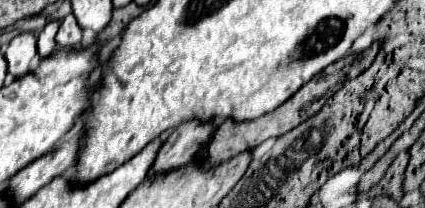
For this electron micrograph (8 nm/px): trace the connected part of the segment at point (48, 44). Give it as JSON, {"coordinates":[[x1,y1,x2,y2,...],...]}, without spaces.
{"coordinates":[[50,20,50,22,46,24,46,28,38,34,38,52,40,52,42,58,44,58,44,56,50,56,50,54,54,52,54,48,56,48,54,36,56,36,56,32,58,32,58,26,60,26,60,20]]}

